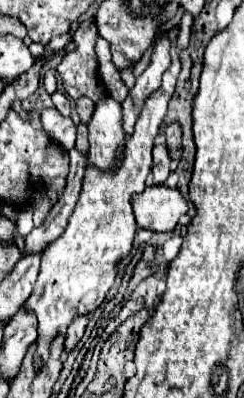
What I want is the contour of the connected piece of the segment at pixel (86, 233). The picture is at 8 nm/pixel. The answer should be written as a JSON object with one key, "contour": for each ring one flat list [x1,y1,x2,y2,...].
{"contour":[[177,29,169,31,173,43,171,65,163,73,161,87,143,103,143,109,135,123,135,133,129,135,125,141,125,157,121,167,113,175,95,169,95,185,89,185,93,189,83,187,79,203,69,219,67,231,59,239,55,239,55,243,47,245,47,249,43,251,41,271,37,277,35,291,31,299,27,299,27,303,23,305,25,311,35,313,39,321,35,355,37,361,41,363,45,363,49,355,51,341,59,333,63,333,75,317,91,315,105,301,109,289,115,283,119,261,131,253,133,237,137,231,135,215,131,209,131,195,141,193,145,189,145,179,151,171,151,151,155,145,155,137,159,135,159,127,163,123,167,103,175,91,175,81,181,71,179,53,175,51,177,37,173,35,177,35]]}

